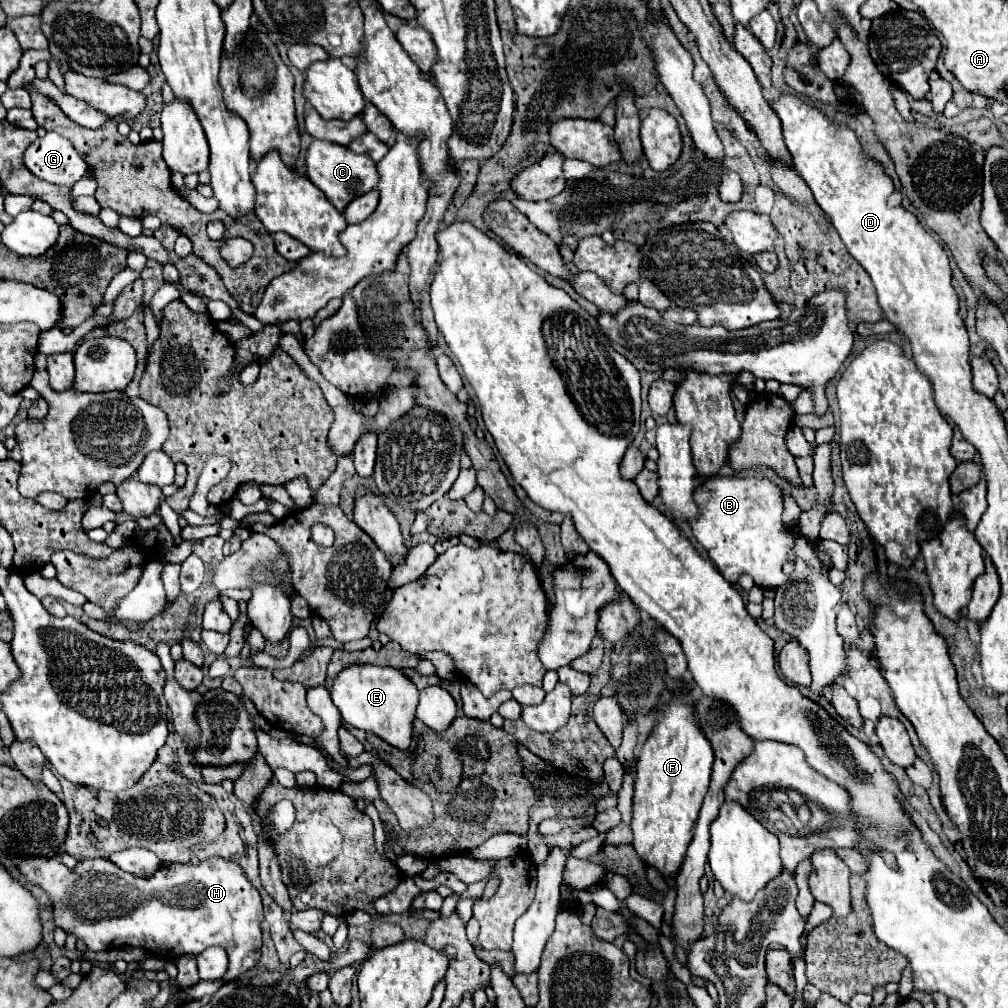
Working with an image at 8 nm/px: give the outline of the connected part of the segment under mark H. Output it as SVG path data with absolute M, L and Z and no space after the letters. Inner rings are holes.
M24 856L18 858L18 868L28 882L36 882L52 898L56 926L74 932L76 938L82 940L88 950L102 952L110 948L122 948L128 944L128 946L140 946L142 950L152 952L162 960L174 962L182 954L200 954L208 946L222 946L226 948L230 958L228 970L223 977L226 982L248 972L260 960L260 948L262 948L260 924L264 920L262 900L256 888L248 882L244 870L232 860L214 856L210 860L202 860L198 866L170 864L170 866L162 866L150 878L132 876L120 870L110 860L100 860L100 858L78 862L74 870L68 870L56 858Z

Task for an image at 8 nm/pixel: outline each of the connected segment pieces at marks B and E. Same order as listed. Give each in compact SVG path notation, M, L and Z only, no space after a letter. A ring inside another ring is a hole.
M714 476L694 488L694 502L700 512L688 522L692 536L730 584L736 584L740 574L750 574L758 588L776 588L788 580L782 574L782 566L786 560L794 562L796 558L792 554L794 532L780 522L784 510L782 494L772 482L764 478Z
M376 664L348 666L344 672L338 674L330 696L348 724L376 734L398 750L408 750L412 742L412 722L416 718L418 706L418 688L400 670Z

